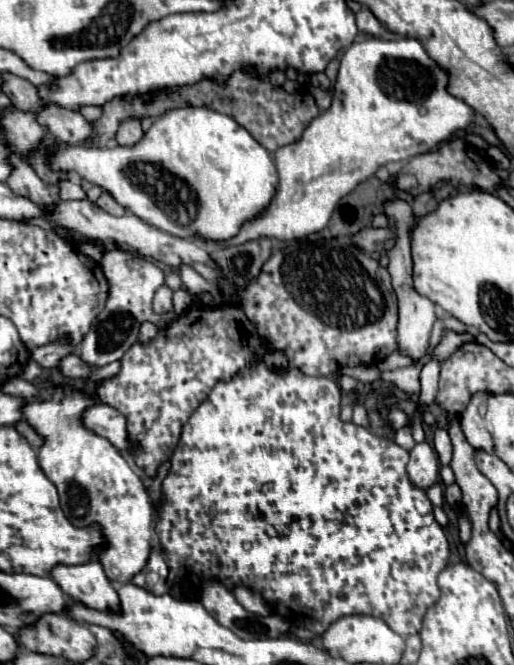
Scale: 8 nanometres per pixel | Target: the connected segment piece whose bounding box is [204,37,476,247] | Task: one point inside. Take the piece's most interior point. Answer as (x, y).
(374, 119)

